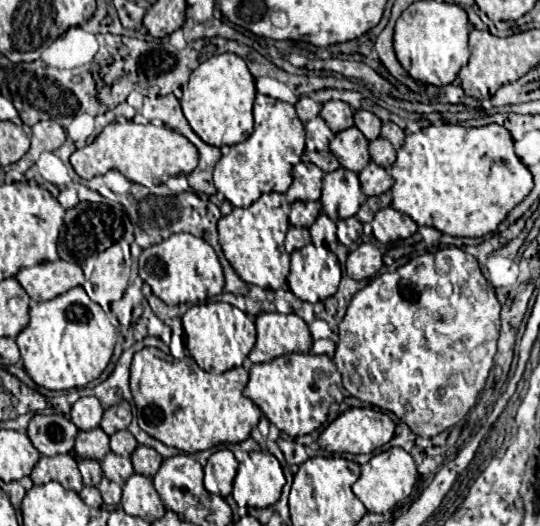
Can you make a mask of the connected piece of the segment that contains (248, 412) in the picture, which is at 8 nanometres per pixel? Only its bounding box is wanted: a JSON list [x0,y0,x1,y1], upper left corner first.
[130,347,260,453]

